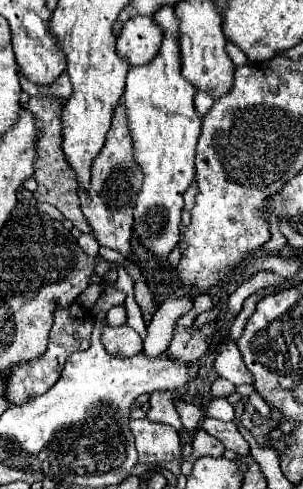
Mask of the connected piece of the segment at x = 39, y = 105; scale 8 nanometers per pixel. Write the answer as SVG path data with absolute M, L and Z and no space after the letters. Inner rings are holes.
M42 95L34 97L28 101L26 109L34 115L36 119L36 131L38 131L38 141L36 141L36 161L34 161L34 179L38 181L38 189L34 191L34 199L36 201L46 201L50 205L54 205L68 221L72 221L72 225L76 229L80 229L82 233L90 233L90 227L86 223L86 217L80 211L80 201L78 201L78 193L76 193L76 177L70 171L64 153L60 149L60 105L50 101L50 99L42 99Z

